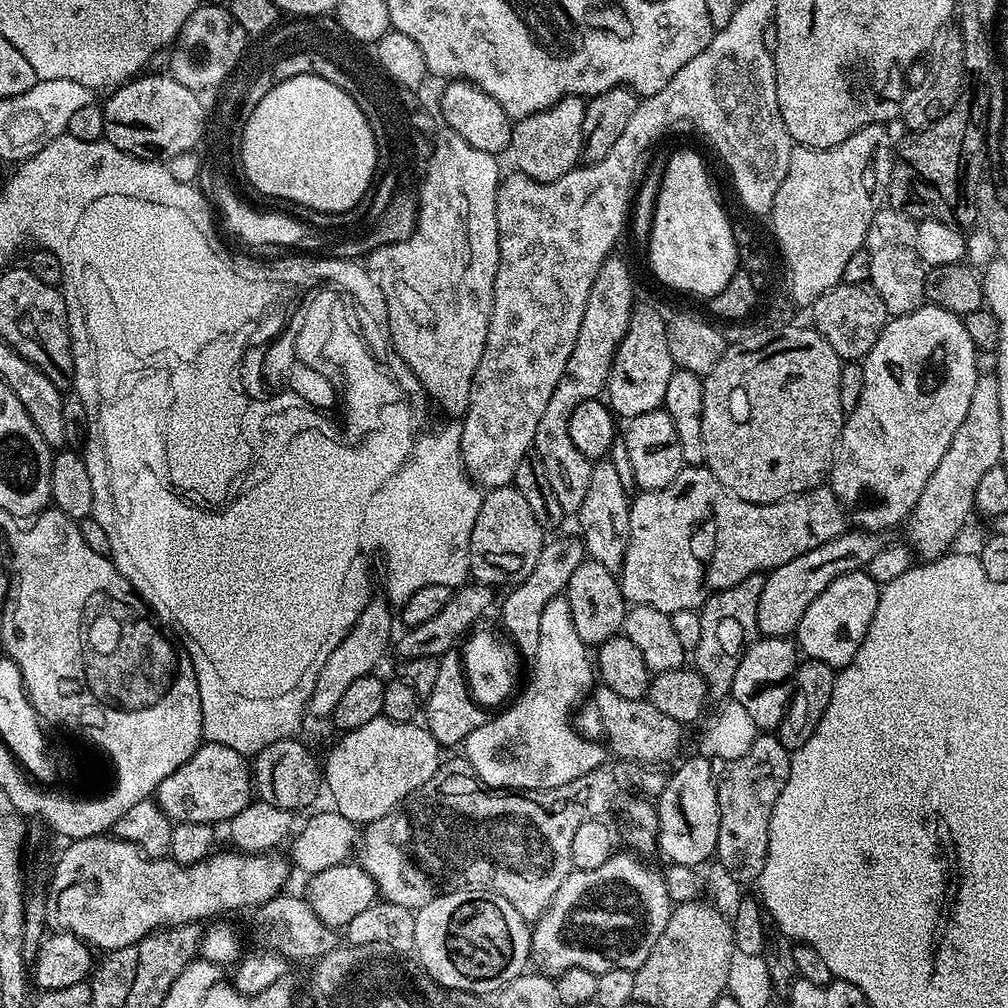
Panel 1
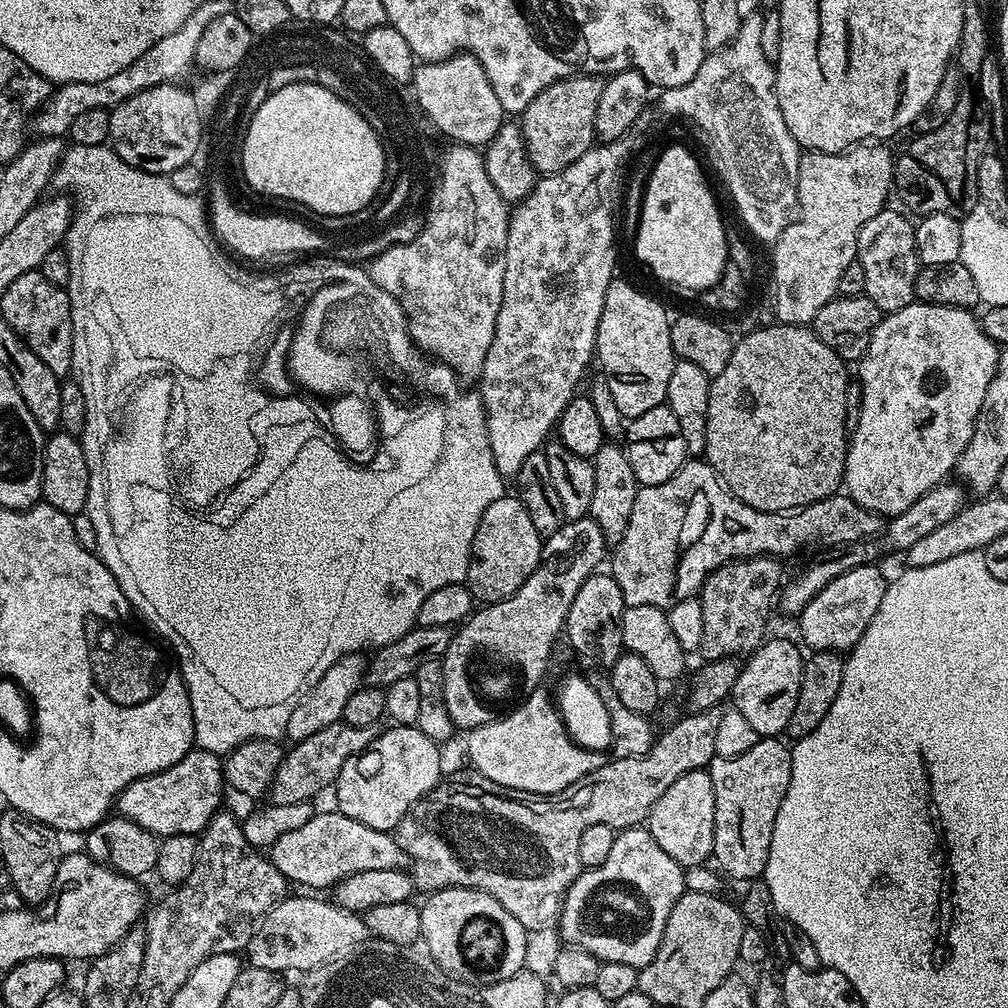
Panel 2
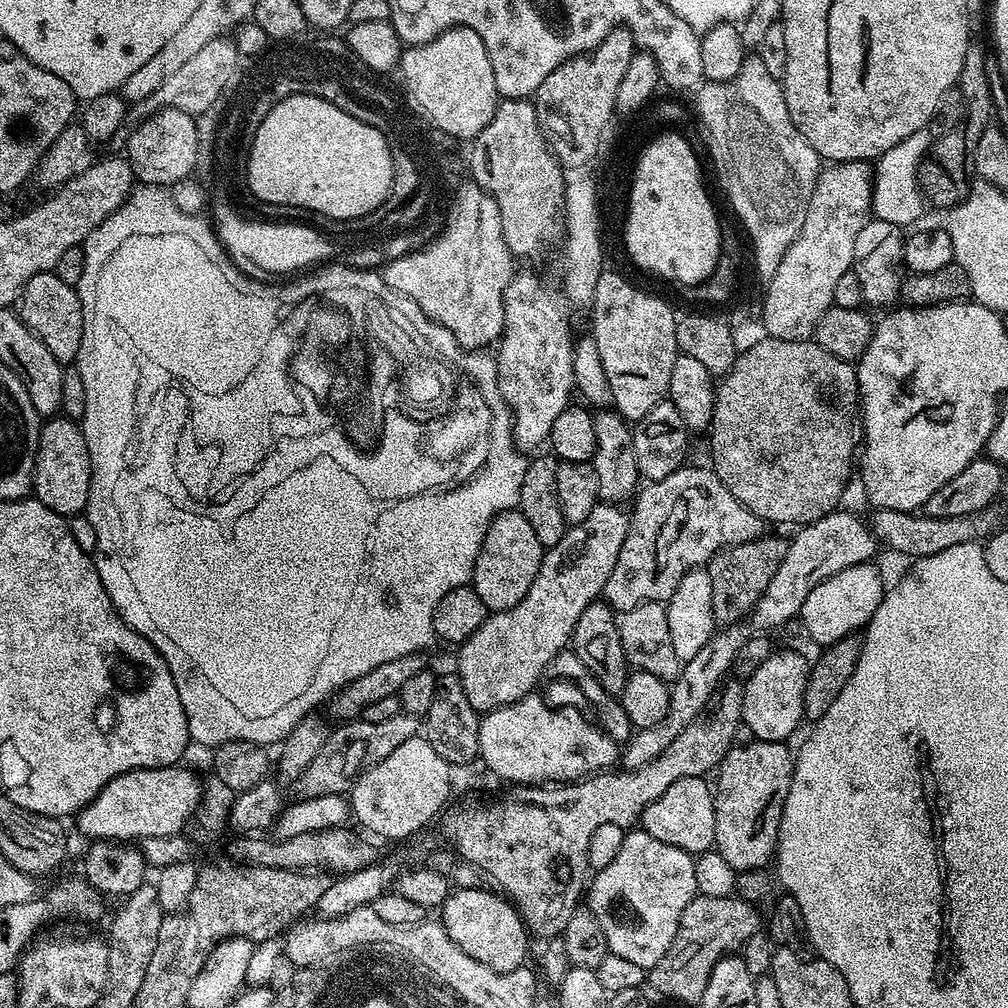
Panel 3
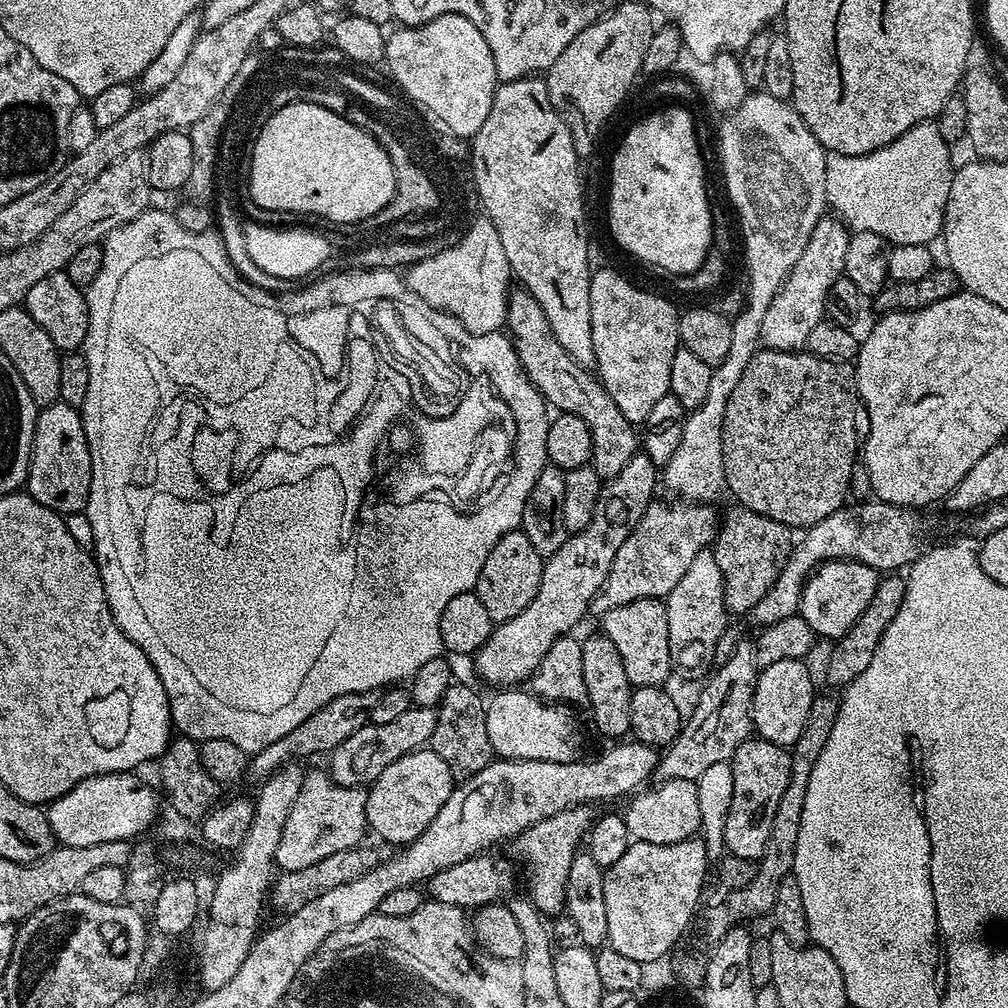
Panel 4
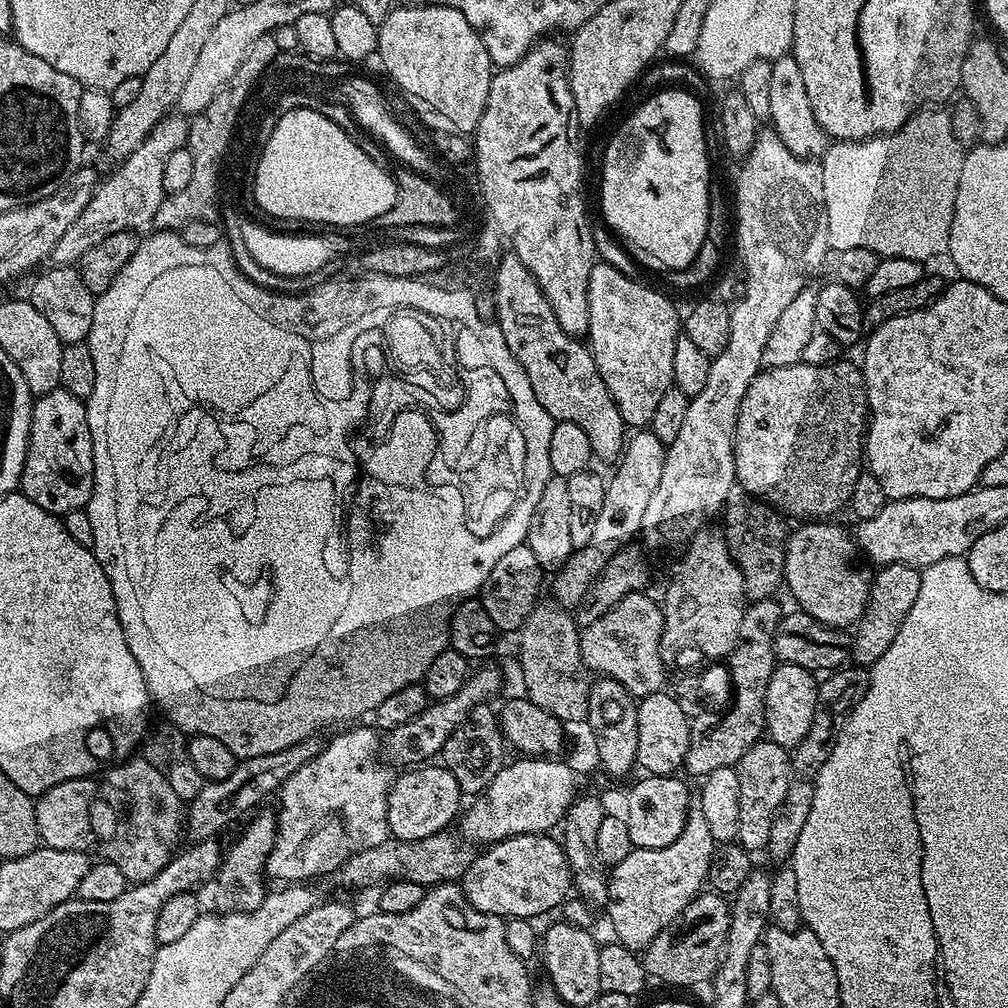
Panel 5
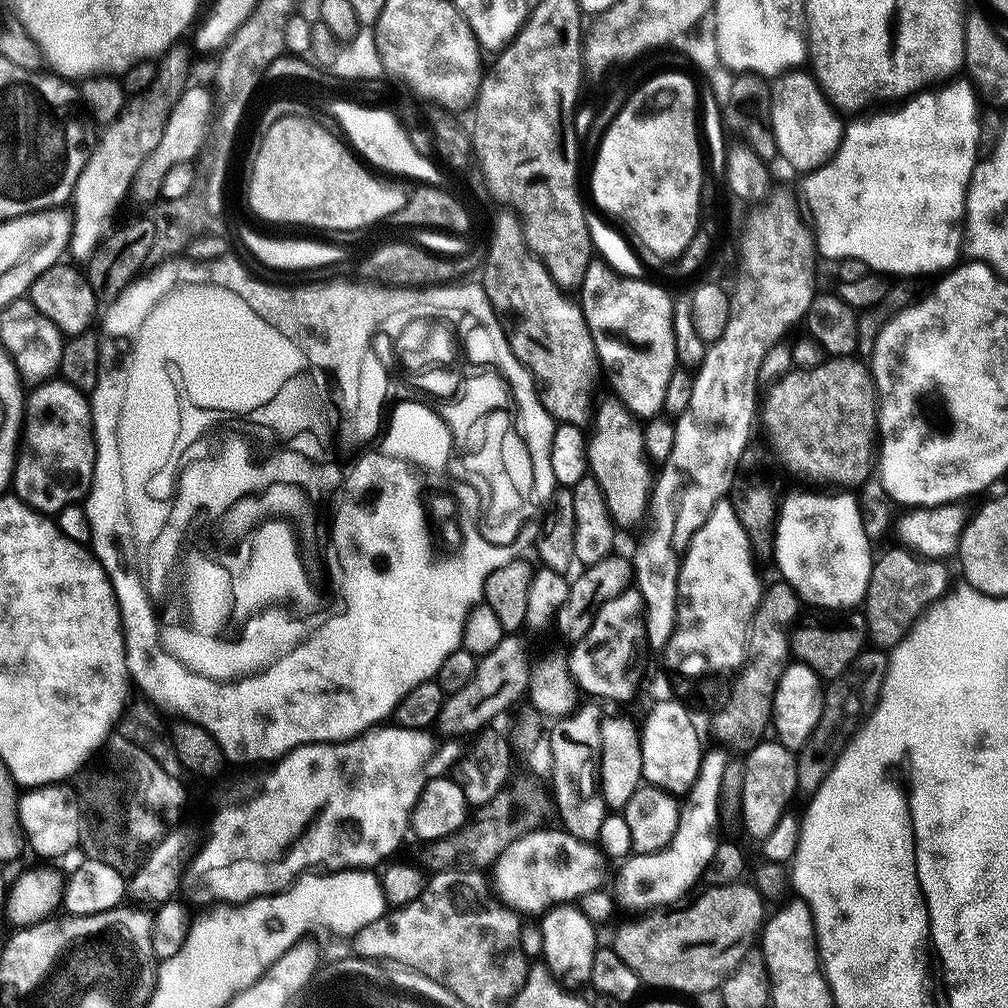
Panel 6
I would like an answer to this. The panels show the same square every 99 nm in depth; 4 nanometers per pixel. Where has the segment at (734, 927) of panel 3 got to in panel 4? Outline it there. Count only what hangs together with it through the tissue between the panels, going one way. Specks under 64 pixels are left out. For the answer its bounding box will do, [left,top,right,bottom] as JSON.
[704,710,835,939]

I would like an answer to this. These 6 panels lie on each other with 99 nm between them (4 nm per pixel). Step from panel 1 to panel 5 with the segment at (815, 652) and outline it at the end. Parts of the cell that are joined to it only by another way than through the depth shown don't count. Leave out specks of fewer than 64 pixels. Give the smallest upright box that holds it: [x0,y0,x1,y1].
[784,522,870,629]

